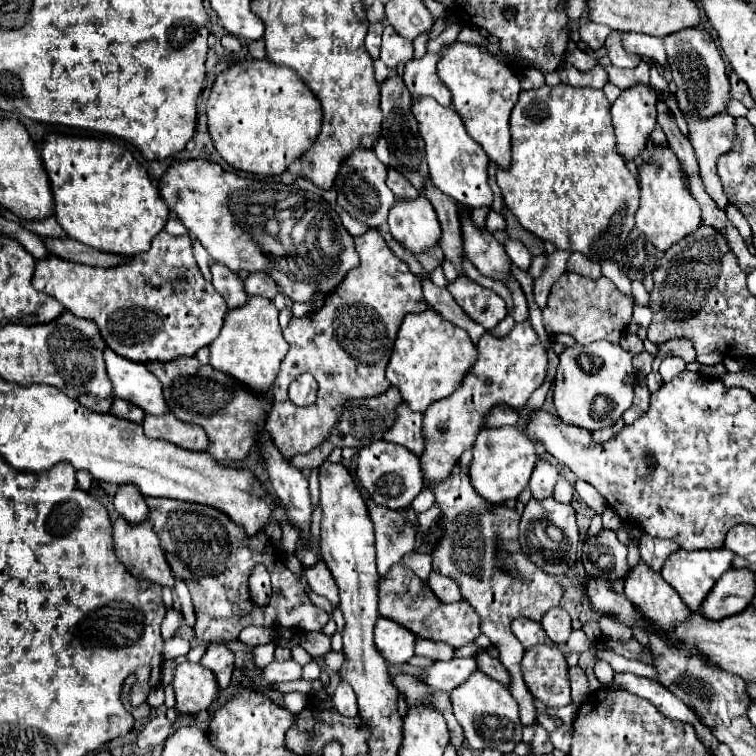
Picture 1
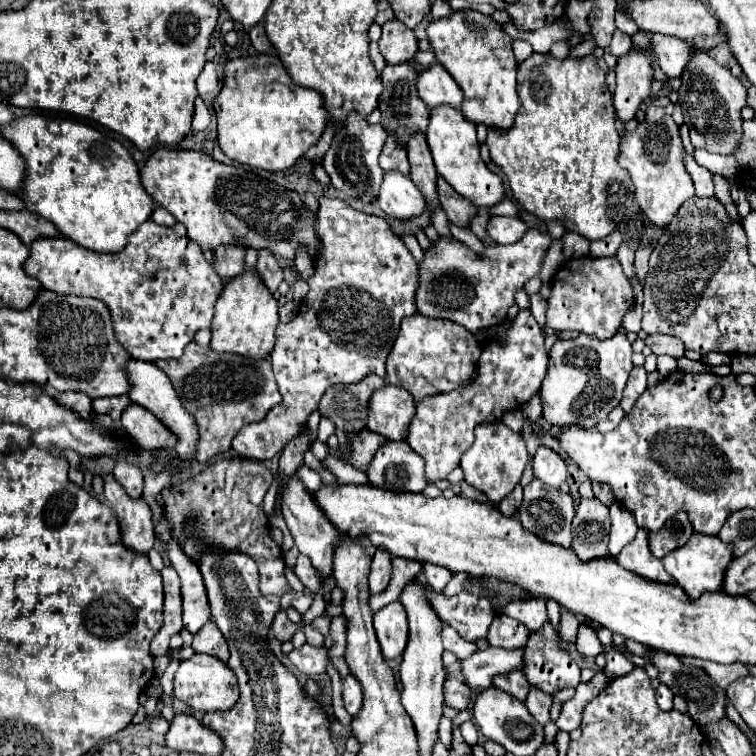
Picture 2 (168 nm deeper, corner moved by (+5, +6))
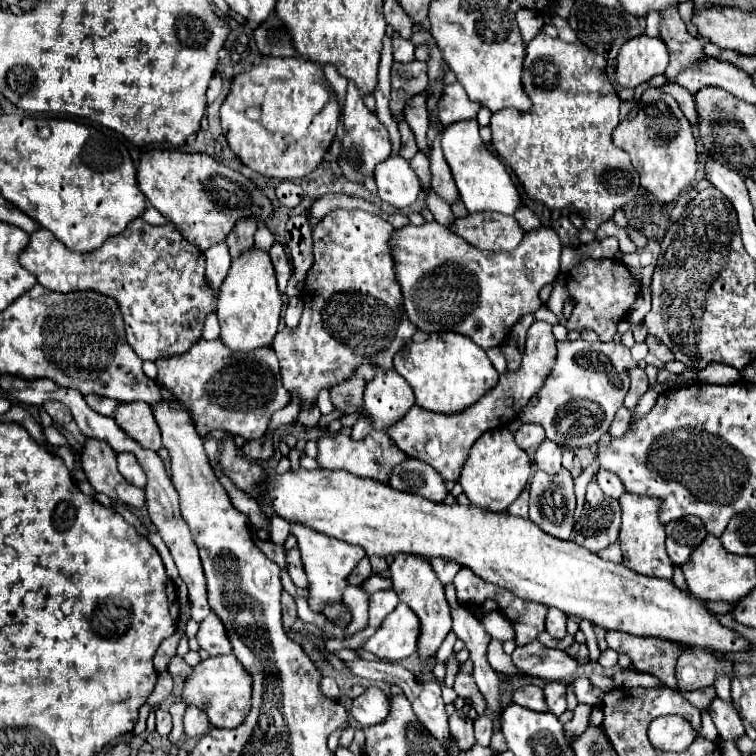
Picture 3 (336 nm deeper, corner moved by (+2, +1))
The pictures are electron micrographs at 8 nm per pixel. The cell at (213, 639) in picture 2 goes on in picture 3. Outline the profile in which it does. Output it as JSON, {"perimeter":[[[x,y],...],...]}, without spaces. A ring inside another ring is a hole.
{"perimeter":[[[213,612],[201,622],[201,628],[197,632],[197,642],[209,656],[231,654],[231,642],[227,638],[225,626],[221,626],[221,620]]]}

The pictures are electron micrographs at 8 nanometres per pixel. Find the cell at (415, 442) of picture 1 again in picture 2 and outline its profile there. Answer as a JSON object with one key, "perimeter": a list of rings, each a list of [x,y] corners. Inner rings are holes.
{"perimeter":[[[384,385],[370,397],[366,429],[384,435],[390,441],[404,441],[408,425],[414,417],[414,399],[406,389]]]}

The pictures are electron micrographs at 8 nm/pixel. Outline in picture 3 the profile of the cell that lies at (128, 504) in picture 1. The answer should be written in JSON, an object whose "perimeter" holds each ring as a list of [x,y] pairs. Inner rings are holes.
{"perimeter":[[[119,454],[117,456],[117,464],[119,464],[119,472],[123,474],[123,478],[137,486],[137,488],[145,488],[147,476],[143,472],[143,468],[139,466],[139,462],[133,458],[133,454]]]}

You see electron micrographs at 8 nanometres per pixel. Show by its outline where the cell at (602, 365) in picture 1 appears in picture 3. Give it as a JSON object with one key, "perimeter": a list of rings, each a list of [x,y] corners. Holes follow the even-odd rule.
{"perimeter":[[[557,342],[557,362],[545,386],[521,410],[521,422],[541,424],[549,440],[565,448],[587,448],[607,434],[615,412],[629,390],[629,370],[635,368],[629,348],[617,342]]]}

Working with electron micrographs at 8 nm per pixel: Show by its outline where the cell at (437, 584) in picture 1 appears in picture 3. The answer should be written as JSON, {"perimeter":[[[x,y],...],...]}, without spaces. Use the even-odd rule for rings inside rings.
{"perimeter":[[[433,558],[433,562],[429,562],[429,564],[431,564],[431,568],[437,574],[441,584],[451,584],[455,574],[461,570],[455,562],[445,562],[443,558]]]}

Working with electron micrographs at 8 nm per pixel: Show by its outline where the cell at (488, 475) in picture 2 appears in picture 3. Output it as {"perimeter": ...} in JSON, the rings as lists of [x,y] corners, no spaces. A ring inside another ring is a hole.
{"perimeter":[[[503,426],[485,432],[473,444],[473,450],[469,450],[469,458],[461,470],[459,484],[463,486],[463,492],[467,494],[471,504],[477,504],[491,512],[505,512],[523,492],[529,474],[531,474],[531,460],[527,452],[515,444],[513,432],[507,426]]]}

